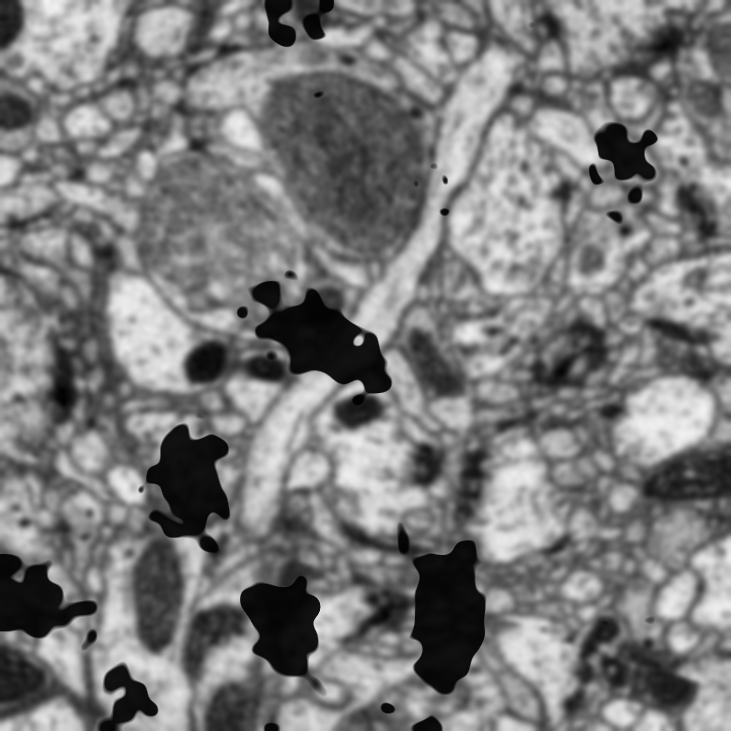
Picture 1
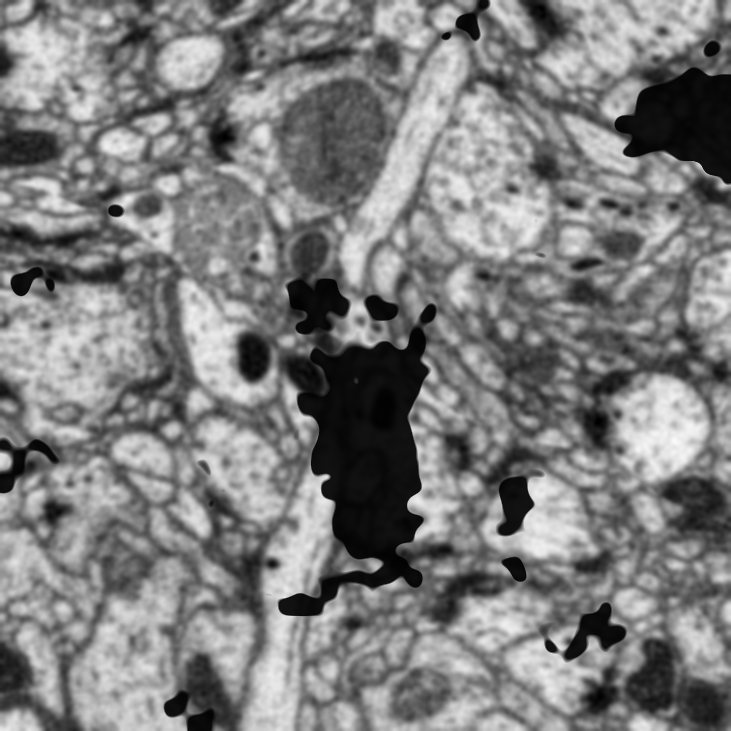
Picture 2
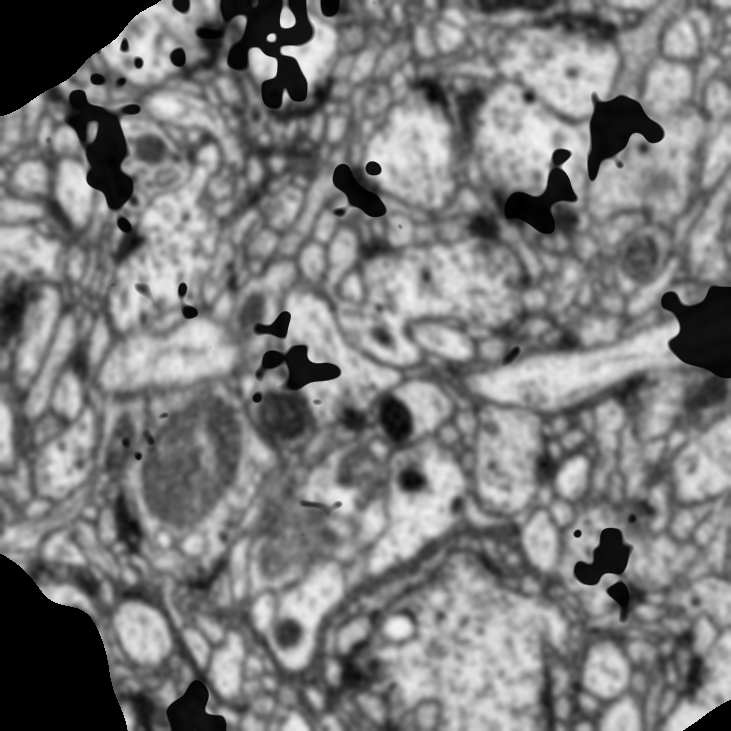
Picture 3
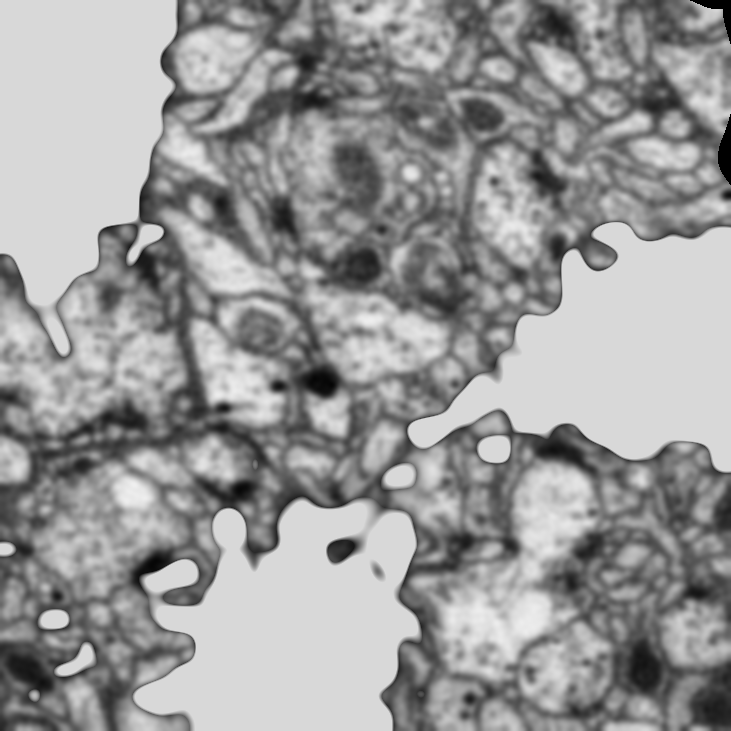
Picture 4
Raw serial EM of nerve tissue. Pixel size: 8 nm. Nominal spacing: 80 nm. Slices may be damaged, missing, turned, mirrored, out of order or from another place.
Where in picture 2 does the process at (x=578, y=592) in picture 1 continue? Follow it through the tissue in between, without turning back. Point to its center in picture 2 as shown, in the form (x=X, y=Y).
(x=632, y=604)

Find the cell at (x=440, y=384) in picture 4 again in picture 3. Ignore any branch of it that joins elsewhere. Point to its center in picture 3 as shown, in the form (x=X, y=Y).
(x=311, y=260)

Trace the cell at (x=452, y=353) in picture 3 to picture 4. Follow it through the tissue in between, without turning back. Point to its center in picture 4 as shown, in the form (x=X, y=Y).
(x=388, y=438)

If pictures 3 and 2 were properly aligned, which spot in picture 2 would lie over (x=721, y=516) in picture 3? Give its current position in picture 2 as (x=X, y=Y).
(x=76, y=638)

